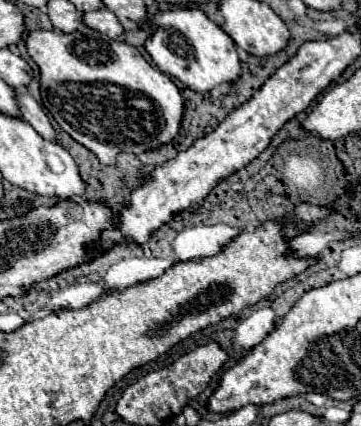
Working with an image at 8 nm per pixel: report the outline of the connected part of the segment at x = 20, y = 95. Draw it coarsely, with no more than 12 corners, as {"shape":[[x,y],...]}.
{"shape":[[16,91],[16,103],[44,139],[56,141],[48,115],[28,91]]}

